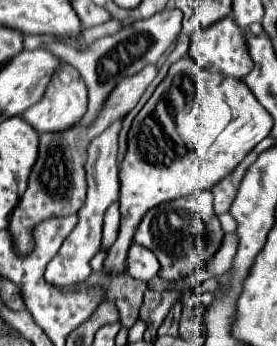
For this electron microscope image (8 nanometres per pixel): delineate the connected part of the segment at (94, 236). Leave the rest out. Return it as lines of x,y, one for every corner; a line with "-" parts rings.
123,117
113,121
99,137
95,137
89,145
89,159
87,159
87,201
79,209
79,223
71,231
71,235
63,241
57,255
49,261
45,279
55,287
73,287
83,283
91,275
91,259
101,249
101,229
103,229
103,215
105,209
119,199
119,167
117,167
117,141
119,131
123,127

